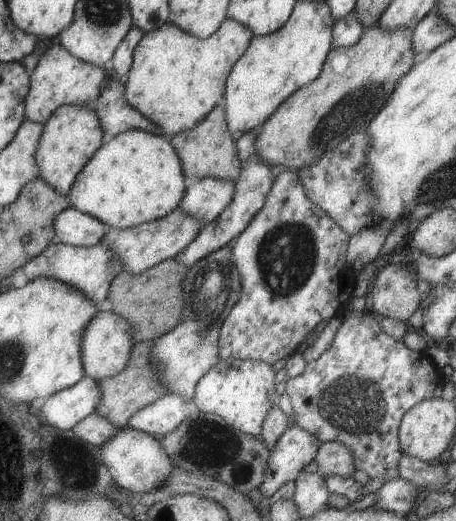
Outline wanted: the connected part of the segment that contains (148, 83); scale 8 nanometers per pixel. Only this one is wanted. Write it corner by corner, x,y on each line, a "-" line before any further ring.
226,18
212,35
200,39
186,33
170,21
163,23
154,31
147,31
133,49
130,69
120,89
125,100
146,119
161,127
166,137
171,137
179,131
194,127
216,105
220,104
225,90
225,81
234,63
246,51
253,33
234,19

